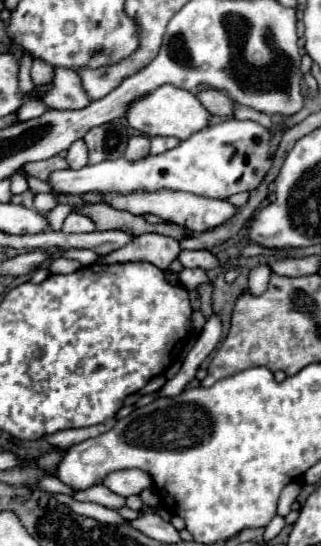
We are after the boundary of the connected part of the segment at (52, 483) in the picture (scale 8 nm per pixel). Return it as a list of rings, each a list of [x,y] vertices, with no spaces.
[[[43,478],[41,480],[41,484],[37,486],[37,488],[41,488],[41,490],[47,490],[47,492],[51,492],[51,494],[75,494],[75,490],[73,488],[69,488],[69,486],[65,486],[59,478]]]

